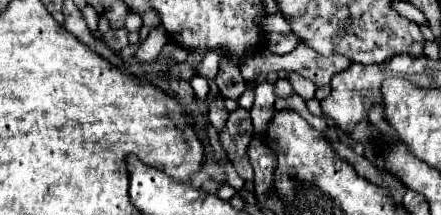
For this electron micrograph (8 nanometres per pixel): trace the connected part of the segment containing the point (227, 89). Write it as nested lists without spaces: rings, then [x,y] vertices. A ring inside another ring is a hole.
[[[233,62],[219,64],[219,74],[215,78],[215,84],[221,90],[221,96],[231,98],[231,100],[239,100],[239,96],[245,90],[245,80],[239,72],[239,66],[233,66]]]

